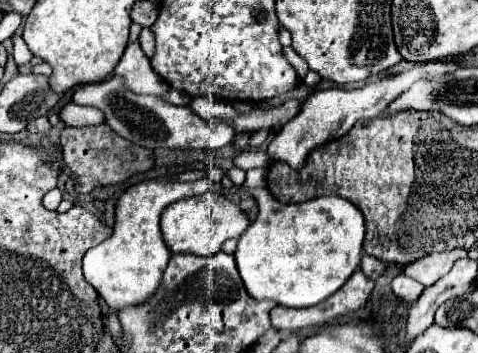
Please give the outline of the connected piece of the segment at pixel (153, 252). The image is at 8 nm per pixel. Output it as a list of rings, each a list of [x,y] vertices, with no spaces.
[[[201,178],[195,182],[141,182],[137,186],[127,188],[115,208],[115,226],[113,236],[91,248],[83,258],[83,274],[85,280],[99,292],[99,296],[105,300],[105,304],[113,310],[123,310],[129,306],[145,304],[155,290],[161,286],[163,270],[167,268],[167,262],[171,258],[169,248],[163,242],[161,228],[159,228],[159,216],[161,212],[183,198],[189,196],[201,196],[209,192],[211,180]]]

